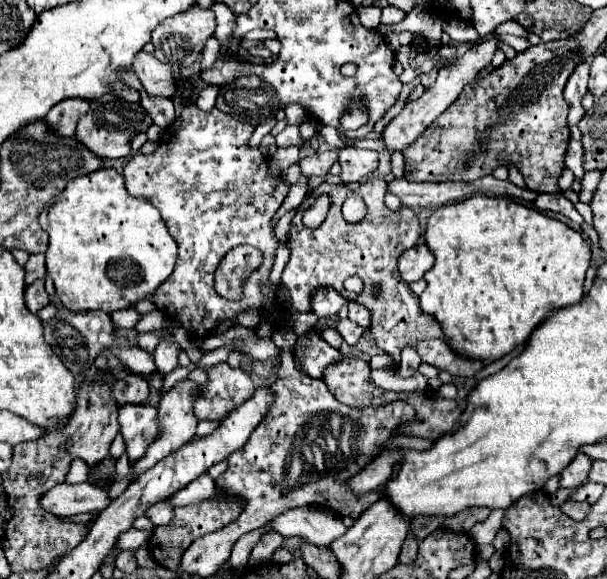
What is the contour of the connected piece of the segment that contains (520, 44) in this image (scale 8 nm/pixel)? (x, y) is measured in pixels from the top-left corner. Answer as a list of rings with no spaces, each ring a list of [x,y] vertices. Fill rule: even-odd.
[[[495,32],[485,36],[483,41],[488,41],[488,40],[493,39],[493,38],[498,39],[503,43],[509,44],[517,52],[523,52],[531,46],[531,44],[528,42],[528,40],[526,38],[517,37],[514,35],[510,35],[510,34],[498,35]]]

